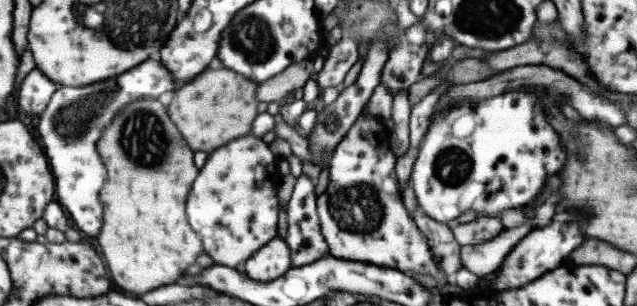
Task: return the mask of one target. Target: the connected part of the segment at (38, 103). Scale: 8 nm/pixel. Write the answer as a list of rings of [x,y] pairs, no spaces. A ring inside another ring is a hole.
[[[33,70],[23,86],[16,100],[23,106],[25,112],[29,115],[37,116],[41,120],[41,114],[45,113],[53,94],[57,92],[57,84],[51,82],[41,70]]]

